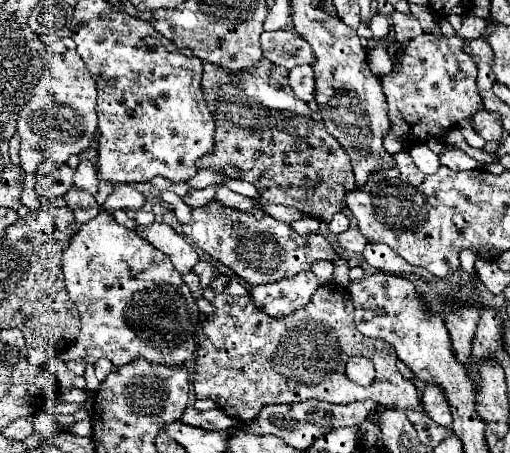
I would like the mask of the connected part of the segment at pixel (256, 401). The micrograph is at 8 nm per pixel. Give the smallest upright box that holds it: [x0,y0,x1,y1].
[192,282,424,424]

